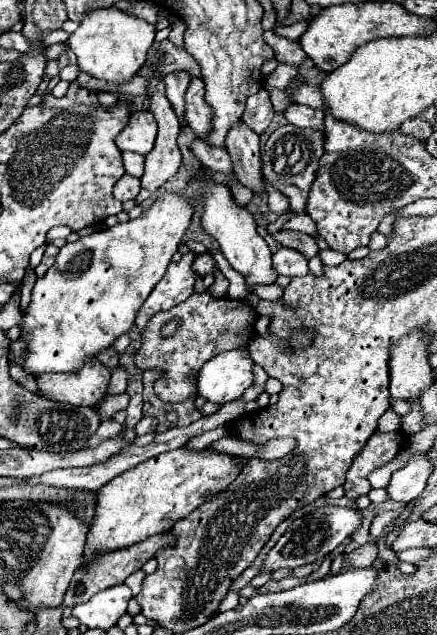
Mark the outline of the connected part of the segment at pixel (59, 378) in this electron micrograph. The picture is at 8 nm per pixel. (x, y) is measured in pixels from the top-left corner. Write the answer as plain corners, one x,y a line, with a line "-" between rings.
91,357
77,373
41,373
35,379
37,393
49,401
95,407
107,393
111,371

